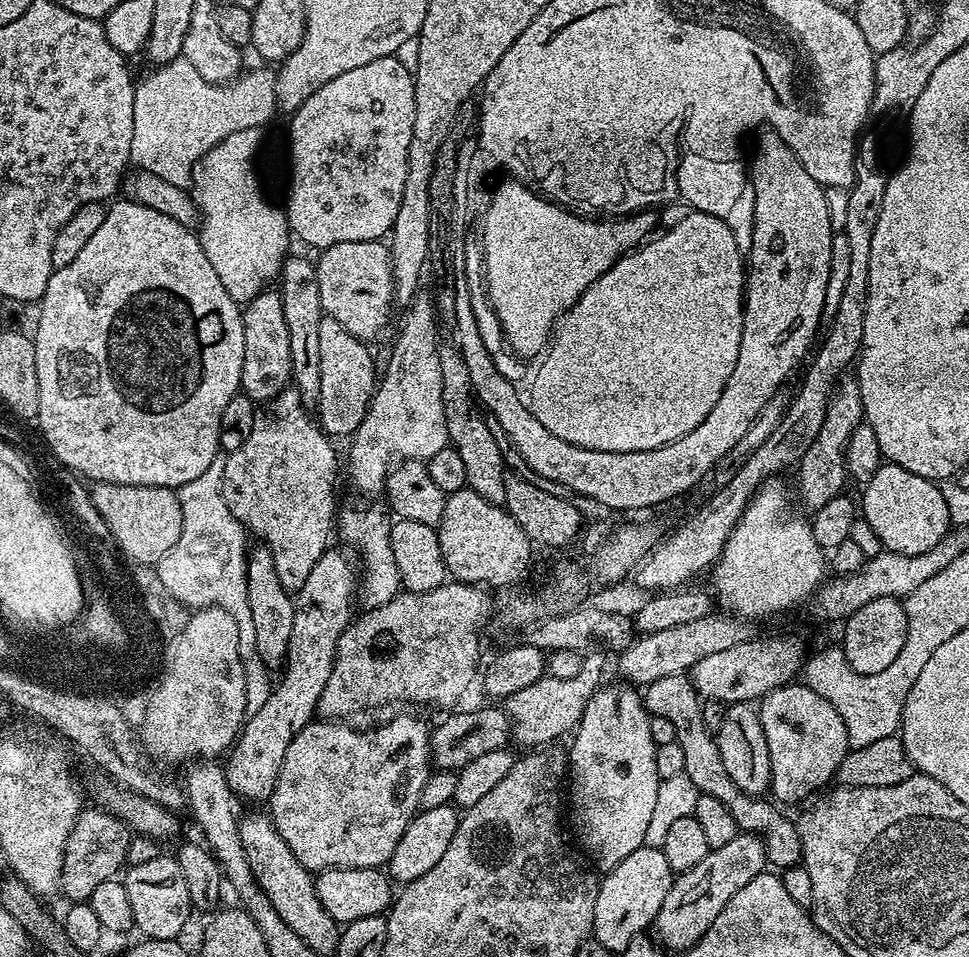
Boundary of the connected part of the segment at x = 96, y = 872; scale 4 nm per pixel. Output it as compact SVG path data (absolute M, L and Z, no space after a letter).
M99 806L91 807L80 811L74 822L74 830L70 830L70 838L66 838L60 882L63 895L68 895L67 899L72 902L86 902L100 883L113 879L119 873L116 871L125 867L128 847L134 835L123 820Z

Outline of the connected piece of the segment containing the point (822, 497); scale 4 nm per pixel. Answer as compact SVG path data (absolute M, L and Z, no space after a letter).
M854 378L841 379L826 408L826 422L822 422L822 430L818 430L818 438L814 438L810 450L806 450L806 454L798 465L798 473L800 472L798 500L799 503L801 500L808 510L826 506L826 502L830 502L830 498L839 496L845 491L844 480L849 479L848 443L852 437L852 431L863 420L864 407L858 382Z

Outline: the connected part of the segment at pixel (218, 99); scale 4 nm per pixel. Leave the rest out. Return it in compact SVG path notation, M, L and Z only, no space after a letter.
M182 58L179 60L171 60L169 64L161 64L151 69L152 73L136 84L136 93L134 94L134 142L130 142L130 154L132 155L131 163L135 165L139 171L149 172L150 174L158 174L158 178L162 178L165 182L174 182L174 186L179 188L188 188L193 183L194 173L197 171L198 165L204 156L214 146L218 146L218 142L222 142L230 134L234 134L240 130L250 130L251 128L263 129L264 124L268 124L272 120L272 115L277 115L278 105L276 103L276 72L271 67L260 66L264 68L256 68L253 72L245 71L234 80L228 81L227 84L211 84L206 82L206 78L202 78L202 74L198 74L198 70L194 70L194 66L190 66L190 62L186 62Z

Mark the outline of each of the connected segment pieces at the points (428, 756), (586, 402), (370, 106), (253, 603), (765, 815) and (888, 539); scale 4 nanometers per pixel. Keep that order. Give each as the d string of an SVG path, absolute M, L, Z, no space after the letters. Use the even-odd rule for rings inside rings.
M396 716L393 720L388 720L385 724L380 724L377 728L368 728L365 732L359 732L356 728L351 728L348 722L313 722L307 724L301 732L286 746L286 758L282 758L280 773L276 779L276 785L270 797L270 815L278 834L282 836L282 842L290 846L294 858L302 862L302 866L313 874L319 874L327 868L379 868L383 869L388 863L388 859L394 854L394 848L398 846L398 840L410 826L410 822L416 816L420 808L422 790L426 786L430 775L430 761L432 760L432 742L430 739L429 725L424 725L416 716Z
M692 210L689 213L689 216L682 217L669 232L662 233L660 237L657 235L655 238L649 239L641 244L639 248L629 252L628 255L620 257L618 262L614 262L614 266L610 266L610 270L606 270L606 274L602 274L602 278L598 278L598 282L591 284L585 292L579 293L575 297L577 300L573 299L566 311L557 320L556 326L552 330L550 343L539 361L541 364L537 366L536 373L532 376L532 389L526 392L526 403L531 408L534 418L538 418L538 422L542 422L542 426L546 426L546 430L550 430L550 434L555 434L556 437L562 438L562 442L570 442L574 446L585 448L586 450L613 452L614 454L634 454L635 452L645 452L646 450L658 450L662 446L666 446L670 442L690 434L690 430L694 430L694 426L698 426L698 422L702 422L706 418L706 414L710 414L710 410L714 410L714 402L718 402L718 398L722 398L722 390L726 390L726 382L730 382L730 374L734 370L734 362L738 362L738 350L742 346L744 298L746 295L746 260L738 250L738 242L734 242L734 234L730 234L730 226L726 226L726 222L722 222L705 212Z
M399 55L386 58L374 58L374 62L366 62L366 66L357 66L354 70L346 70L346 74L338 74L334 82L326 82L322 90L314 90L302 102L296 112L291 113L288 124L288 204L286 215L291 235L296 236L304 244L315 250L323 250L340 242L383 241L394 226L394 218L398 218L398 206L402 206L402 190L406 190L406 174L408 173L408 151L410 150L410 134L414 134L414 72L400 61Z
M257 545L249 551L247 564L247 598L254 625L255 649L269 668L275 668L287 659L290 633L294 626L295 601L278 578L274 558L267 547Z
M670 674L666 678L658 678L658 682L647 685L643 689L642 695L644 697L644 707L648 709L652 716L666 718L674 725L676 743L682 746L682 754L686 758L684 775L690 778L690 782L696 787L697 793L701 796L718 798L718 802L722 802L722 806L726 806L726 810L735 812L736 827L739 831L759 834L766 846L766 858L773 869L783 870L785 868L797 867L803 861L804 855L802 854L802 838L796 829L796 820L792 818L787 820L786 817L779 816L764 801L764 798L751 796L748 792L738 790L738 786L734 786L734 778L730 778L730 774L726 771L726 765L722 763L722 754L718 754L715 735L708 729L706 722L702 718L704 704L702 703L702 698L696 693L696 688L692 684L691 679L684 674Z
M881 463L874 478L863 485L862 516L887 551L907 556L926 554L926 550L934 550L950 530L952 512L940 488L943 487L937 481L910 474L910 470L902 470L902 466Z

